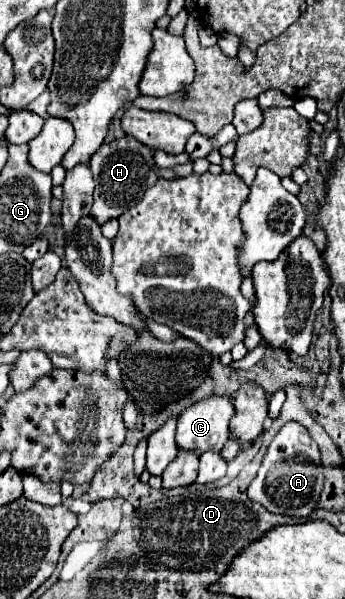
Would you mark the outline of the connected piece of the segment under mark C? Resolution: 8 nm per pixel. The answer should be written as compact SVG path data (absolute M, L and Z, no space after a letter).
M212 395L188 407L178 419L178 449L194 451L196 455L202 455L206 451L220 451L228 441L228 423L232 419L232 413L232 401L218 395Z

